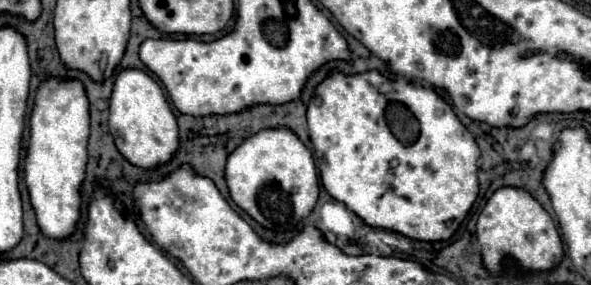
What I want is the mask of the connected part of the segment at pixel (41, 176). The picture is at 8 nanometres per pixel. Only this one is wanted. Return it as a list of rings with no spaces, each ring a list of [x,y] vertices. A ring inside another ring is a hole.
[[[47,77],[35,95],[33,113],[29,119],[31,137],[25,157],[25,183],[37,225],[43,235],[63,241],[73,235],[81,217],[79,187],[85,181],[87,139],[89,139],[89,99],[79,79]]]

